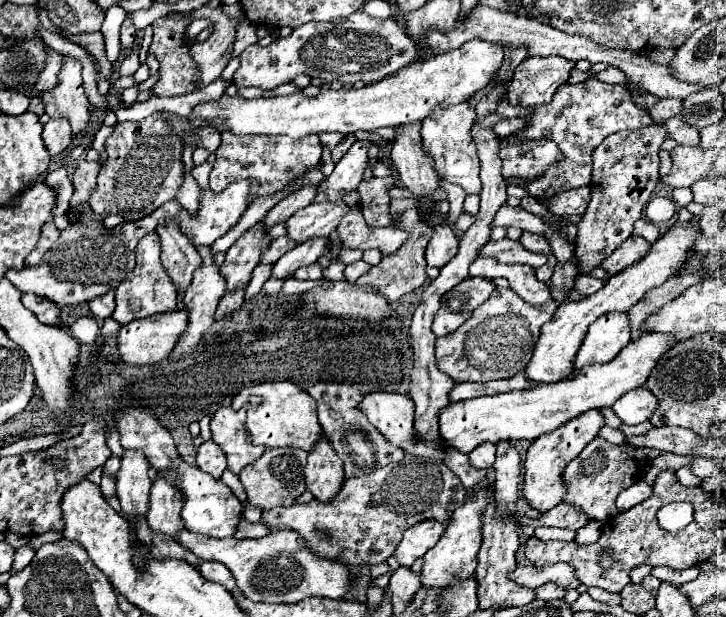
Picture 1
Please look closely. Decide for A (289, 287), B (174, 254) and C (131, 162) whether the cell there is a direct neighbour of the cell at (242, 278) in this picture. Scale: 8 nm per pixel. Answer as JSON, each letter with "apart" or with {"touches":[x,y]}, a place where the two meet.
{"A":"apart","B":"apart","C":"apart"}

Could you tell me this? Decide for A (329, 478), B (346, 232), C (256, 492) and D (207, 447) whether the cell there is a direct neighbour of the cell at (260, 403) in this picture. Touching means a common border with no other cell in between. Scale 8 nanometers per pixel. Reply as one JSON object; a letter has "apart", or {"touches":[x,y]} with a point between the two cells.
{"A":{"touches":[316,442]},"B":"apart","C":{"touches":[288,447]},"D":"apart"}

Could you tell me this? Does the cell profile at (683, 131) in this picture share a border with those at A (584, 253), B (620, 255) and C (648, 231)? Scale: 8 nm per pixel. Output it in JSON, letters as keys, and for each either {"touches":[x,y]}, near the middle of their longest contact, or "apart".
{"A":{"touches":[665,129]},"B":"apart","C":"apart"}

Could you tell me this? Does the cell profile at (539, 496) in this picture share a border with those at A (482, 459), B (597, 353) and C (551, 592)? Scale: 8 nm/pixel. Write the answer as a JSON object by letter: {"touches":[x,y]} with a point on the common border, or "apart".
{"A":"apart","B":"apart","C":"apart"}

